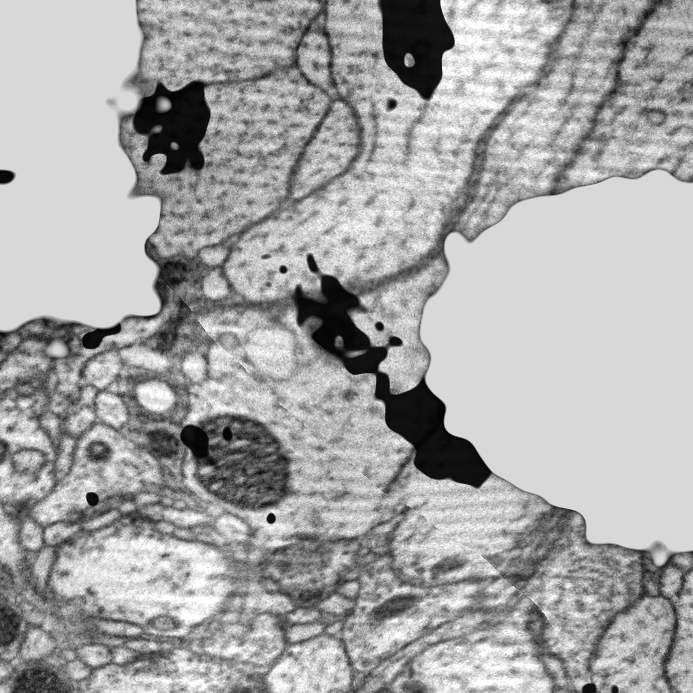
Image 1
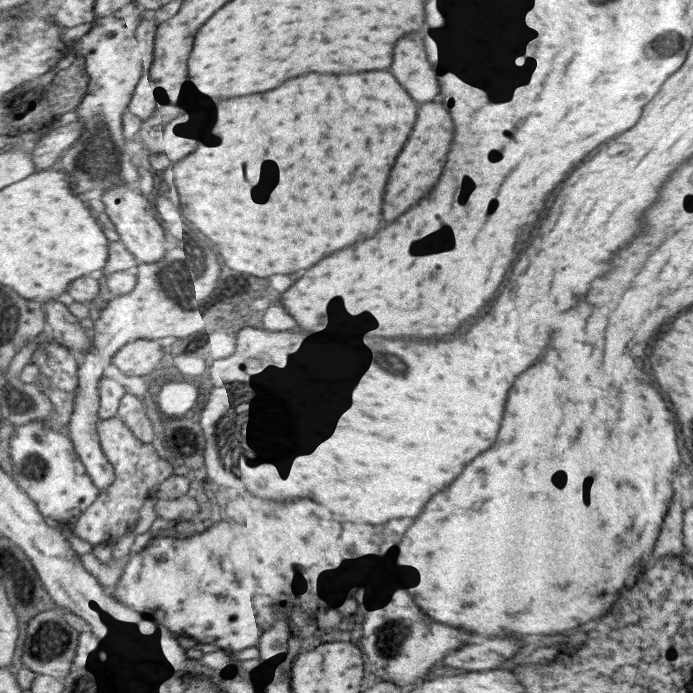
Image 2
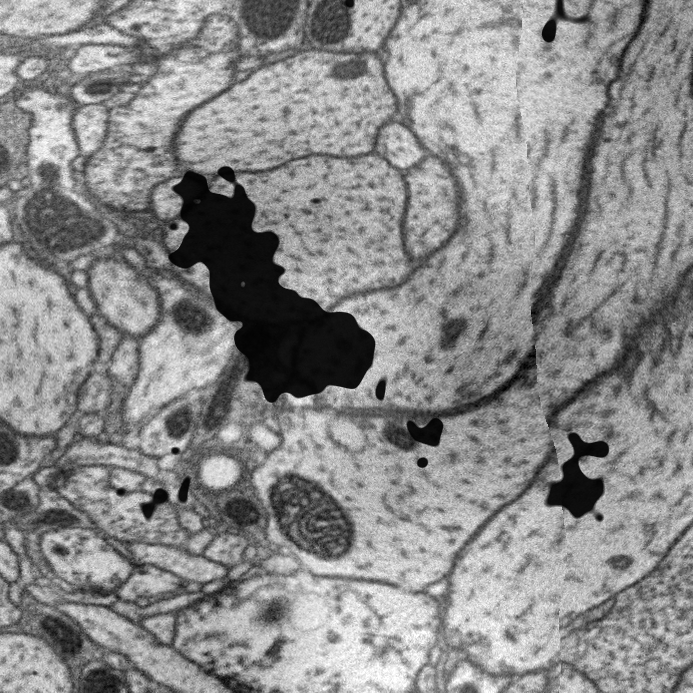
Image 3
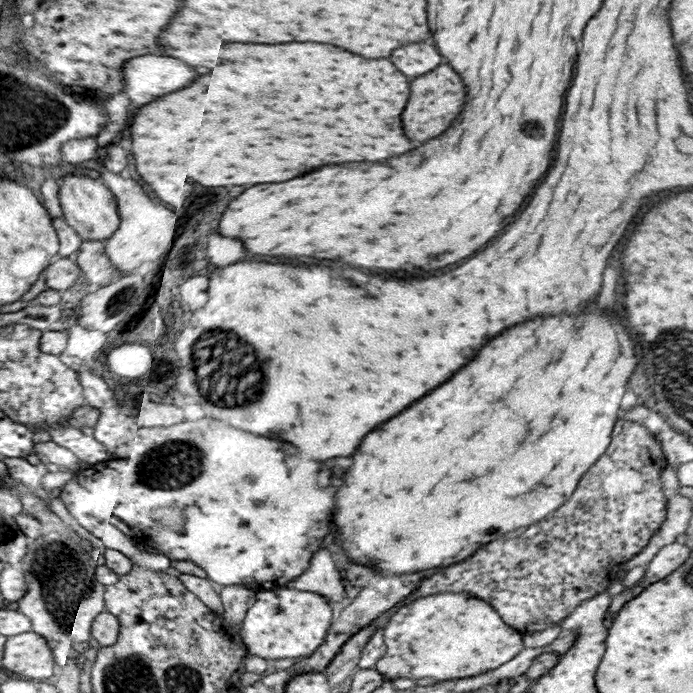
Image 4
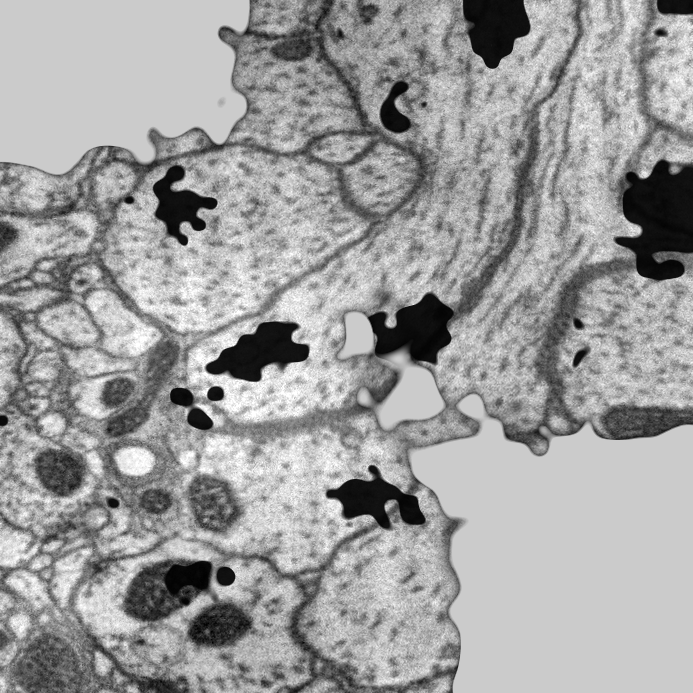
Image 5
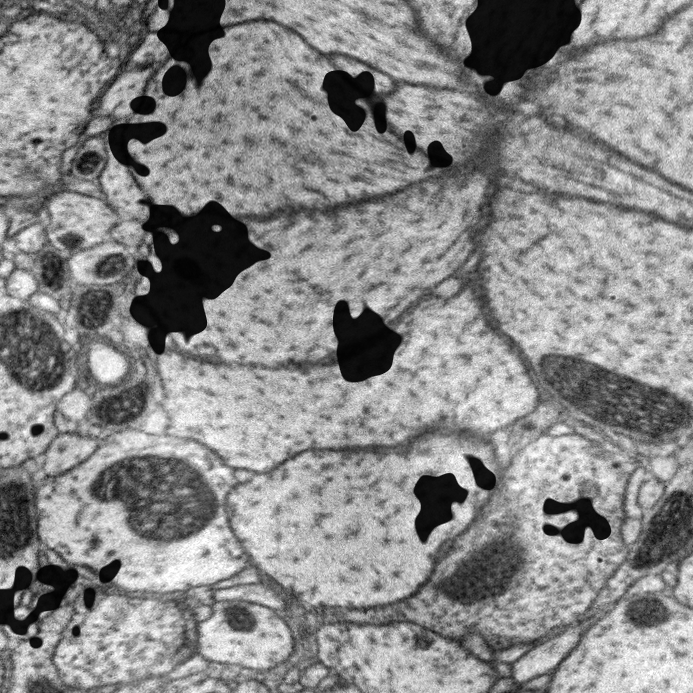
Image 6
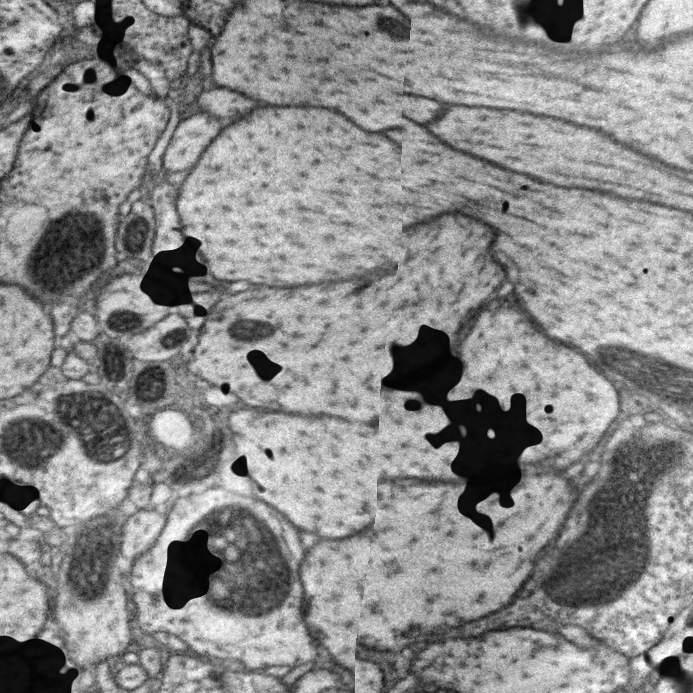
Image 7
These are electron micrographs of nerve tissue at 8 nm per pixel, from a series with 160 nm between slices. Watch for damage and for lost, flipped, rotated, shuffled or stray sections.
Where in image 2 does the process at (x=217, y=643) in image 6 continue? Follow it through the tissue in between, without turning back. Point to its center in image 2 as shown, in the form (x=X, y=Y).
(x=333, y=674)

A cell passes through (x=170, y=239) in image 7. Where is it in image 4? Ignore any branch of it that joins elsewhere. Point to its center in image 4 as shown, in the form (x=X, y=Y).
(x=144, y=233)

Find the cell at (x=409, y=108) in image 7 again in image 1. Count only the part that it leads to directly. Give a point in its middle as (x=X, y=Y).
(x=312, y=57)

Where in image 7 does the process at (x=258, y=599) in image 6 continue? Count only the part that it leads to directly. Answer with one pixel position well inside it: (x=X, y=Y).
(x=315, y=681)

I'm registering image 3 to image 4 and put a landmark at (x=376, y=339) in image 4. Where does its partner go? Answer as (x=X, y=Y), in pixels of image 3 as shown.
(x=432, y=489)

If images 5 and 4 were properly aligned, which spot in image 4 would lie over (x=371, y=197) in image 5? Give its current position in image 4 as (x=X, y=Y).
(x=439, y=118)

